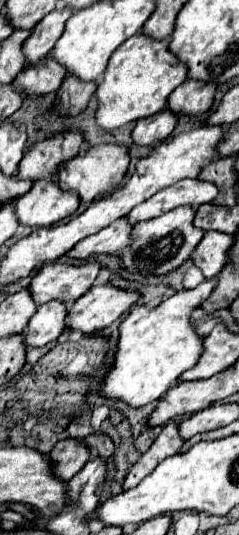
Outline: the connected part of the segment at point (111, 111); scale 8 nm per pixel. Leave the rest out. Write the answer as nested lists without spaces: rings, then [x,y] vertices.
[[[134,34],[108,60],[102,80],[96,88],[96,124],[104,130],[116,130],[140,118],[154,116],[164,110],[166,100],[174,88],[186,80],[186,66],[182,66],[168,50],[166,40],[150,40],[144,34]]]

